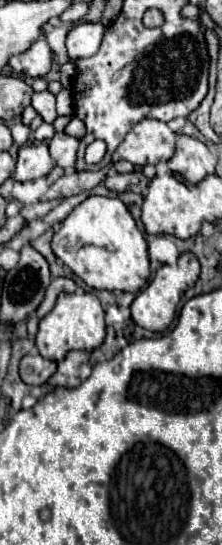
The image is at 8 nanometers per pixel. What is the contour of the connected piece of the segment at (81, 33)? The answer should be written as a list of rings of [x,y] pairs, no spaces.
[[[100,21],[74,25],[68,33],[68,39],[66,39],[70,61],[94,55],[102,43],[104,31],[106,31],[106,27]]]

